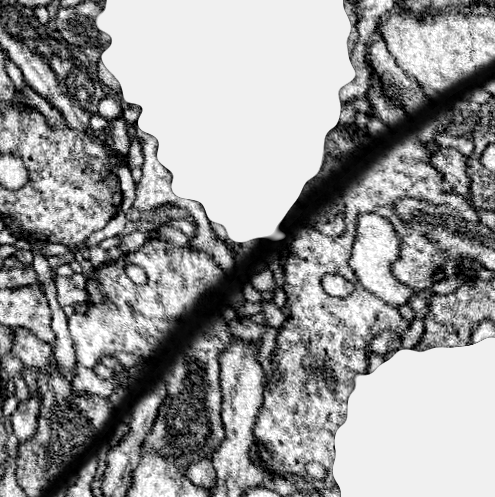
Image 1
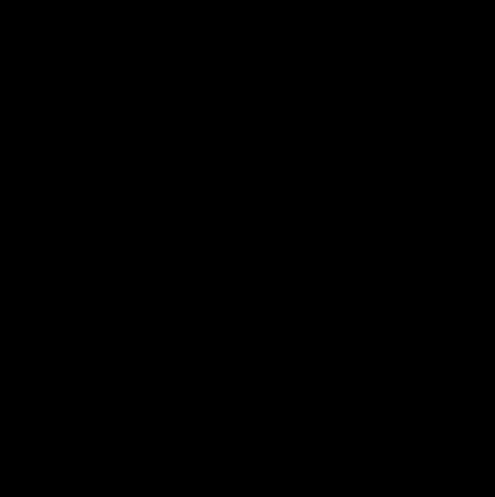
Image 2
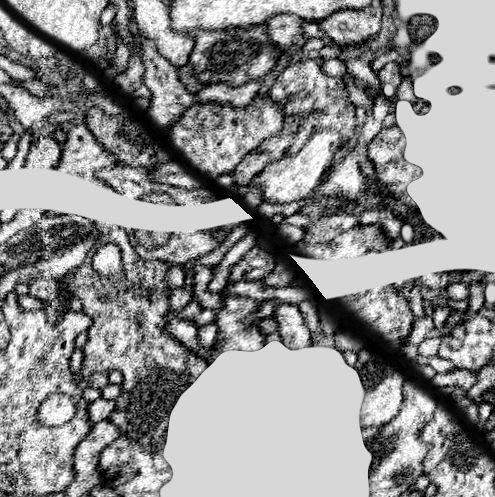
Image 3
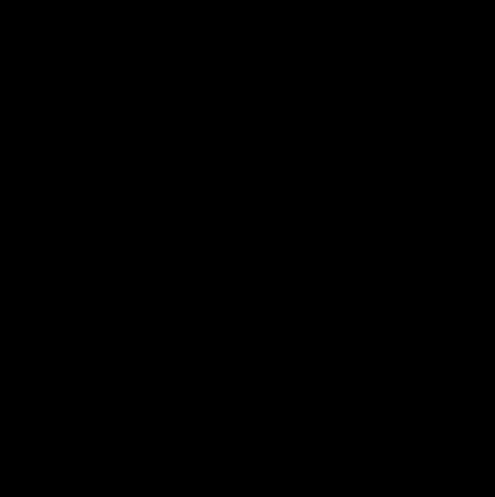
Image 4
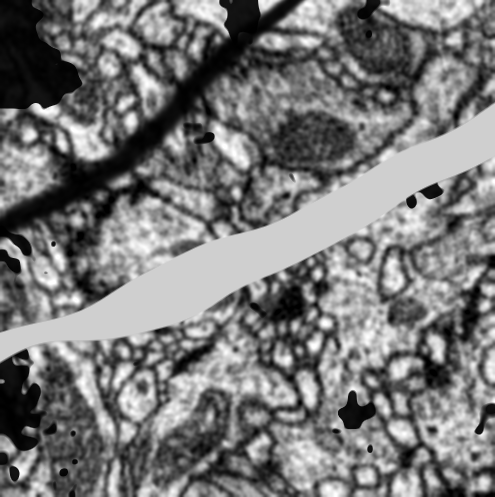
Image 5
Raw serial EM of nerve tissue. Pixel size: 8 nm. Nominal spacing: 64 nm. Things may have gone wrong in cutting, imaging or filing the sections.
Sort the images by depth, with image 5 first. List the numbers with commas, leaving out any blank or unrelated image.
5, 1, 3

